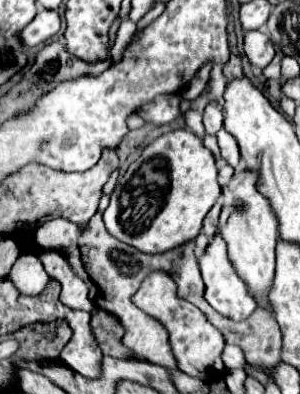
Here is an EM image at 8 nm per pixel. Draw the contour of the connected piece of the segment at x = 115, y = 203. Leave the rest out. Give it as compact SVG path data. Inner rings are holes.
M173 130L147 144L141 156L127 168L123 178L119 178L115 190L111 192L109 206L103 212L103 224L115 238L123 240L125 244L145 254L161 254L169 248L195 240L205 214L211 210L219 194L221 186L217 182L217 166L211 150L207 150L203 146L203 140L193 132Z

